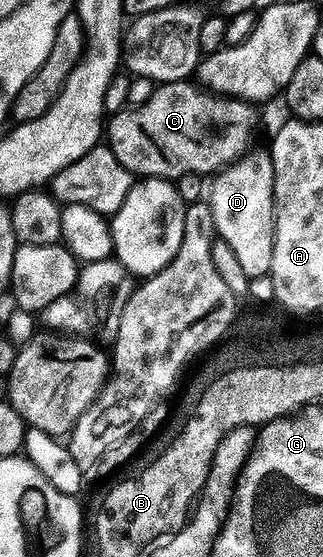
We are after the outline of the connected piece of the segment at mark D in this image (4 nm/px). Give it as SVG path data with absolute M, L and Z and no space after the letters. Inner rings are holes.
M249 153L231 167L219 172L212 181L210 206L217 236L224 239L230 249L234 249L234 254L249 279L269 274L276 232L274 165L271 154Z

